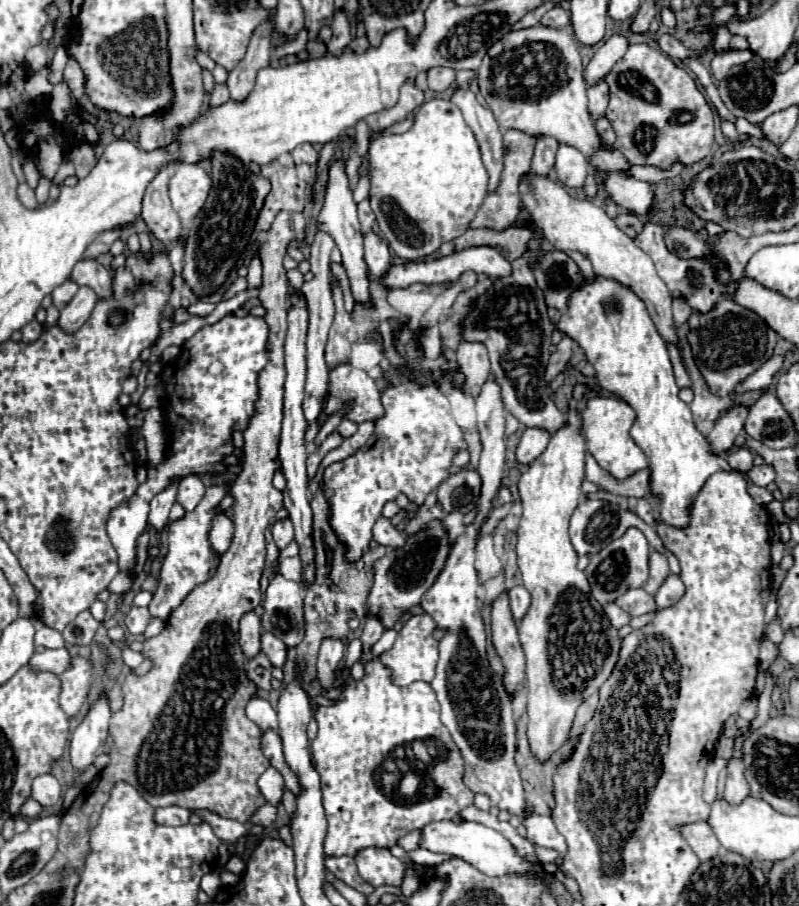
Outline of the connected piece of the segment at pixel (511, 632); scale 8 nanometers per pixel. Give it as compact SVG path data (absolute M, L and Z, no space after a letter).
M503 591L491 605L491 633L495 651L505 665L503 683L507 691L515 691L525 677L525 655L517 639L517 625L511 617L507 591Z

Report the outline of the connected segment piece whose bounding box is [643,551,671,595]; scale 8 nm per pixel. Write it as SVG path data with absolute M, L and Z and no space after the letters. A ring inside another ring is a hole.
M651 551L651 555L649 555L649 581L645 583L645 591L647 593L651 593L651 595L655 595L657 593L657 589L661 587L661 583L665 581L665 577L669 575L671 571L669 571L669 563L667 563L667 557L663 555L663 553L659 553L659 551Z

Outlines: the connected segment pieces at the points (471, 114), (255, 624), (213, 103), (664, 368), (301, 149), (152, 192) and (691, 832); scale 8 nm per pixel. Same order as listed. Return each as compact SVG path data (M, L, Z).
M457 89L451 97L451 101L461 109L467 125L473 129L475 139L481 149L483 165L489 173L489 193L497 189L497 183L501 183L501 171L503 171L503 159L505 159L505 147L503 147L503 133L497 127L497 121L493 119L493 113L485 107L481 107L475 99L475 95L467 89Z
M247 613L247 615L241 617L241 623L239 623L239 645L243 649L245 659L253 659L253 655L257 655L257 651L261 651L261 645L259 645L261 633L263 633L261 619L255 613Z
M217 85L215 91L211 93L211 99L209 99L209 107L219 107L223 103L229 101L229 91L225 85Z
M595 277L593 283L583 279L581 285L575 289L569 298L569 307L561 319L557 321L559 331L569 335L573 341L581 345L585 351L589 363L593 363L597 371L597 381L603 389L611 391L625 403L633 407L637 413L637 419L631 427L633 441L645 451L651 463L651 493L659 499L659 511L661 521L673 525L673 527L685 527L689 521L689 505L707 481L709 475L717 471L731 471L725 457L713 455L709 451L707 439L695 429L689 405L685 405L679 399L679 387L675 385L673 377L673 365L669 361L667 343L655 329L651 317L647 315L645 303L625 285L619 281L607 279L607 277Z
M303 143L303 145L295 147L295 149L291 151L291 155L293 155L295 165L301 165L301 163L315 165L315 163L317 163L317 159L319 159L319 153L315 151L315 147L313 147L311 143Z
M169 163L169 167L161 167L153 183L149 183L149 187L145 189L145 197L143 197L141 219L147 223L149 231L159 241L175 241L183 235L181 221L173 211L167 195L167 183L173 177L175 167L177 163Z
M701 821L701 823L685 823L679 827L683 839L689 843L689 847L693 849L693 853L701 859L701 861L709 861L717 855L719 851L719 841L713 835L711 827Z

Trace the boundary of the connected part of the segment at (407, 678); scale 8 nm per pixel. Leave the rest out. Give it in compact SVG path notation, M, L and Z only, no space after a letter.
M427 613L413 615L407 623L403 623L393 647L379 655L381 663L391 671L393 685L403 687L413 681L427 681L427 683L433 681L437 659L439 659L439 641L433 637L435 629L437 629L437 623L433 623L433 617Z

